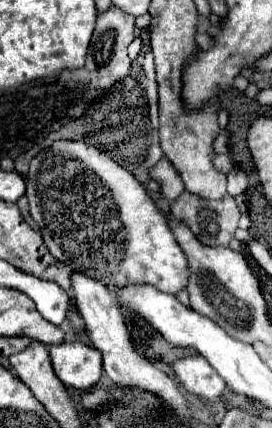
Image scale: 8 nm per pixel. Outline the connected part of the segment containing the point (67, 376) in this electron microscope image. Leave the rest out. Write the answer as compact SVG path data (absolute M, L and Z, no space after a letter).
M66 341L60 345L50 345L48 351L54 373L66 387L90 389L100 381L102 355L96 347L82 341Z

